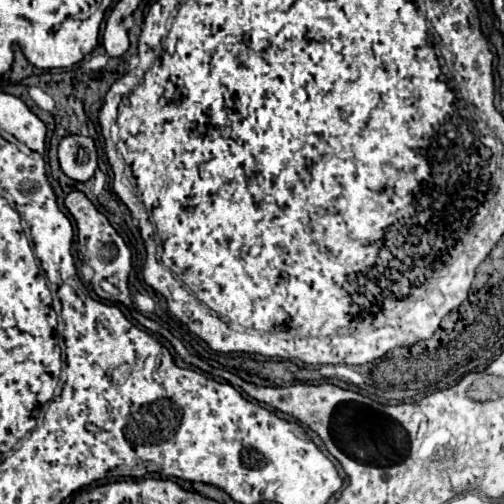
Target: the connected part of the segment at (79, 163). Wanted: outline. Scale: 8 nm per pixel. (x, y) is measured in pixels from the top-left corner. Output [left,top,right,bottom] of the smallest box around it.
[58,136,98,182]

